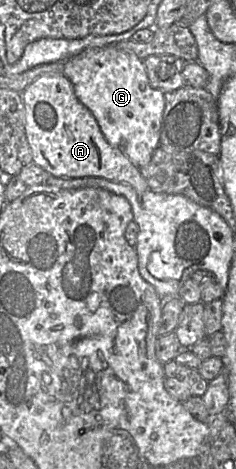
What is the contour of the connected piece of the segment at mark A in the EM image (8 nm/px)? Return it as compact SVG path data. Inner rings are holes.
M47 74L34 80L23 92L25 133L33 163L58 178L104 178L128 184L138 191L150 190L140 169L105 139L94 115L76 97L72 83L63 74Z

